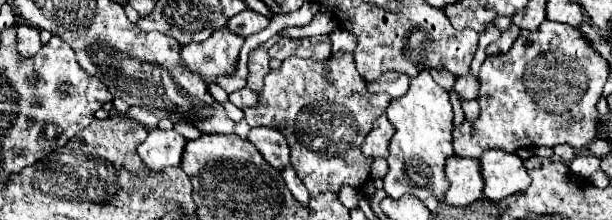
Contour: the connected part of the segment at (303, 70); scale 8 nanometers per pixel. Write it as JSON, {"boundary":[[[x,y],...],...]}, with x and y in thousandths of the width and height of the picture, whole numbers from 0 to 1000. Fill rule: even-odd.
{"boundary":[[[549,236],[539,255],[539,273],[533,273],[533,291],[484,255],[464,273],[454,318],[441,318],[435,336],[422,473],[415,491],[395,491],[395,509],[408,573],[444,573],[467,618],[474,664],[474,736],[480,745],[487,809],[497,827],[507,891],[520,891],[533,864],[552,873],[559,836],[592,855],[601,827],[608,727],[592,709],[588,655],[605,600],[611,545],[631,509],[634,473],[637,436],[631,436],[631,418],[598,418],[598,373],[588,355],[575,245]]]}

